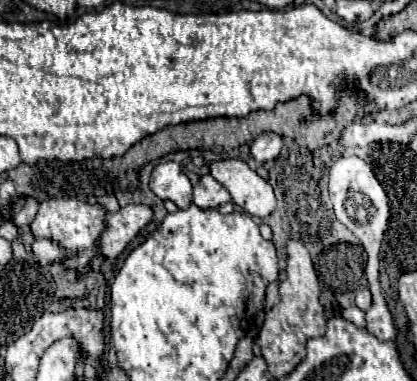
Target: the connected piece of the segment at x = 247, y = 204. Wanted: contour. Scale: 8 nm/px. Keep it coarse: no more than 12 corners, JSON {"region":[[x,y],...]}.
{"region":[[216,161],[210,173],[246,213],[274,211],[272,185],[244,161]]}

